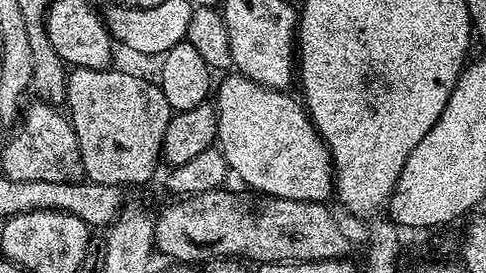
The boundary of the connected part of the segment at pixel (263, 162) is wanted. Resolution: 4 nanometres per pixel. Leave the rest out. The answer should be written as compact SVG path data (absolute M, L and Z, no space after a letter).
M238 72L232 75L232 78L225 79L220 86L218 83L213 94L213 105L215 111L219 113L217 145L225 156L228 171L234 177L236 174L245 185L259 190L255 192L273 198L298 198L304 193L303 186L312 186L315 190L321 189L323 165L325 167L328 165L329 155L300 99L290 98L292 95L282 90L265 88L253 80L244 78Z

